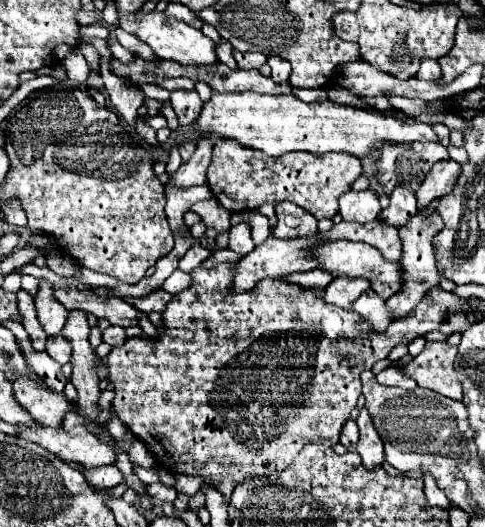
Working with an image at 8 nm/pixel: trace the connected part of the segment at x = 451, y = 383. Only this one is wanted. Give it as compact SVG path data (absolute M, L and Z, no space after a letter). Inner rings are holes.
M427 342L423 352L413 362L409 362L409 364L397 362L397 368L401 368L407 376L417 380L417 384L423 386L423 388L429 388L429 390L443 394L447 398L453 398L453 400L463 400L463 390L461 390L461 384L457 380L457 372L455 372L455 366L453 366L455 356L457 356L455 346L449 346L447 342Z

